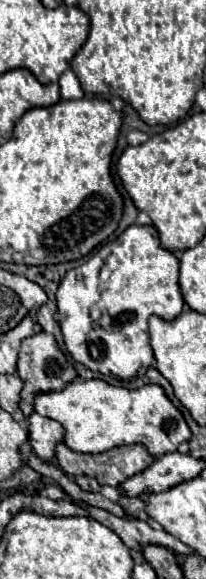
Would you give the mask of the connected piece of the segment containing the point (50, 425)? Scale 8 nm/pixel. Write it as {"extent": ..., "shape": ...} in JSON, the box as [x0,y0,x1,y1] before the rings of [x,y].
{"extent":[27,412,65,462],"shape":[[[37,412],[29,416],[27,426],[29,426],[29,438],[31,438],[31,448],[35,456],[41,458],[43,462],[51,462],[55,456],[55,446],[65,436],[63,426],[51,418],[39,416]]]}

